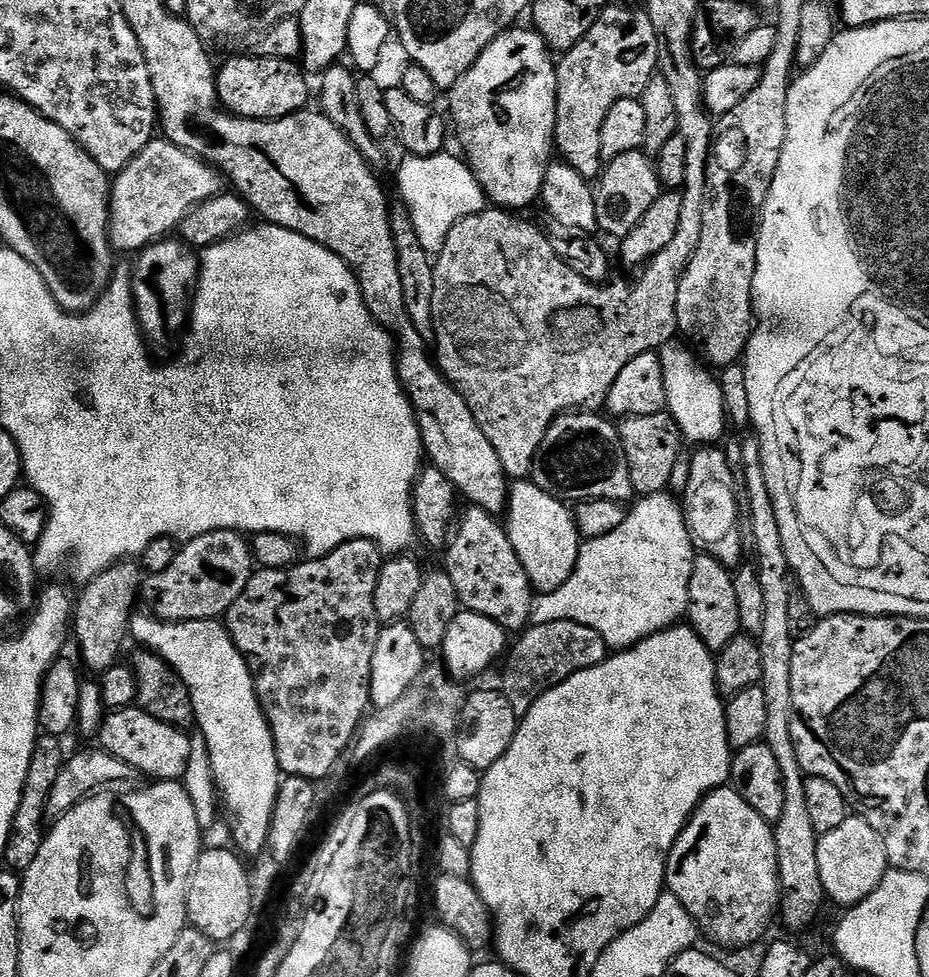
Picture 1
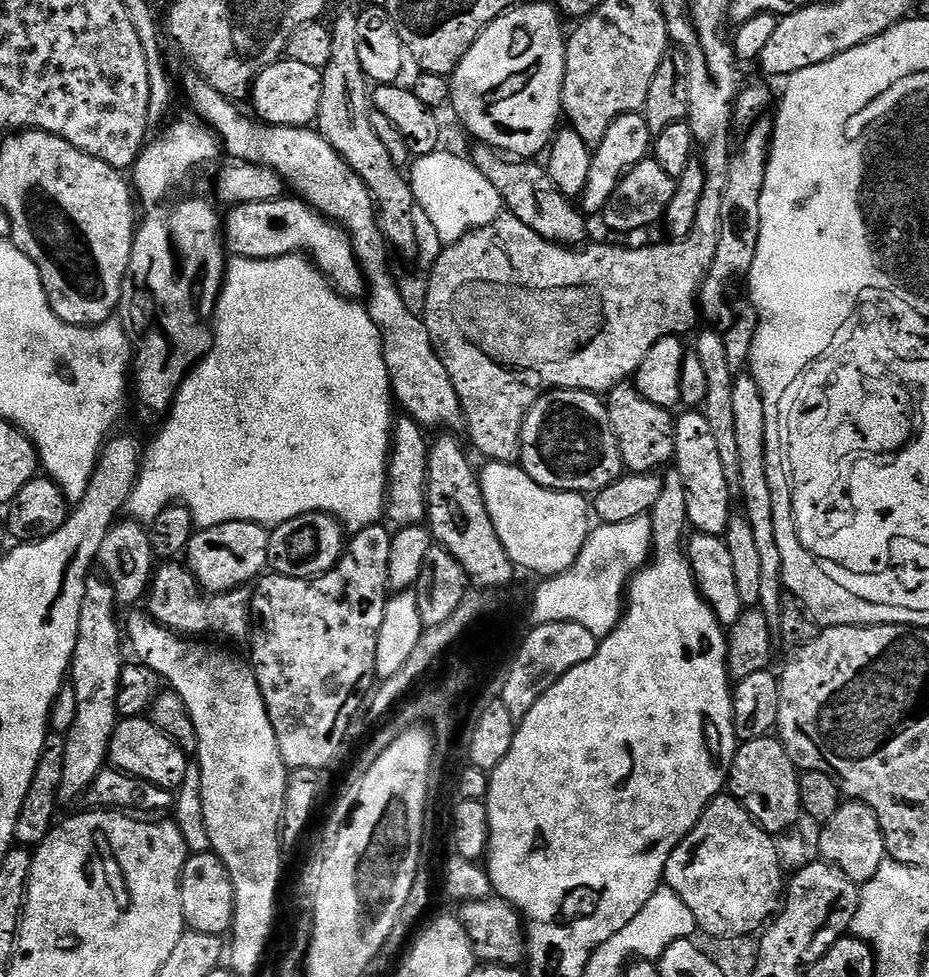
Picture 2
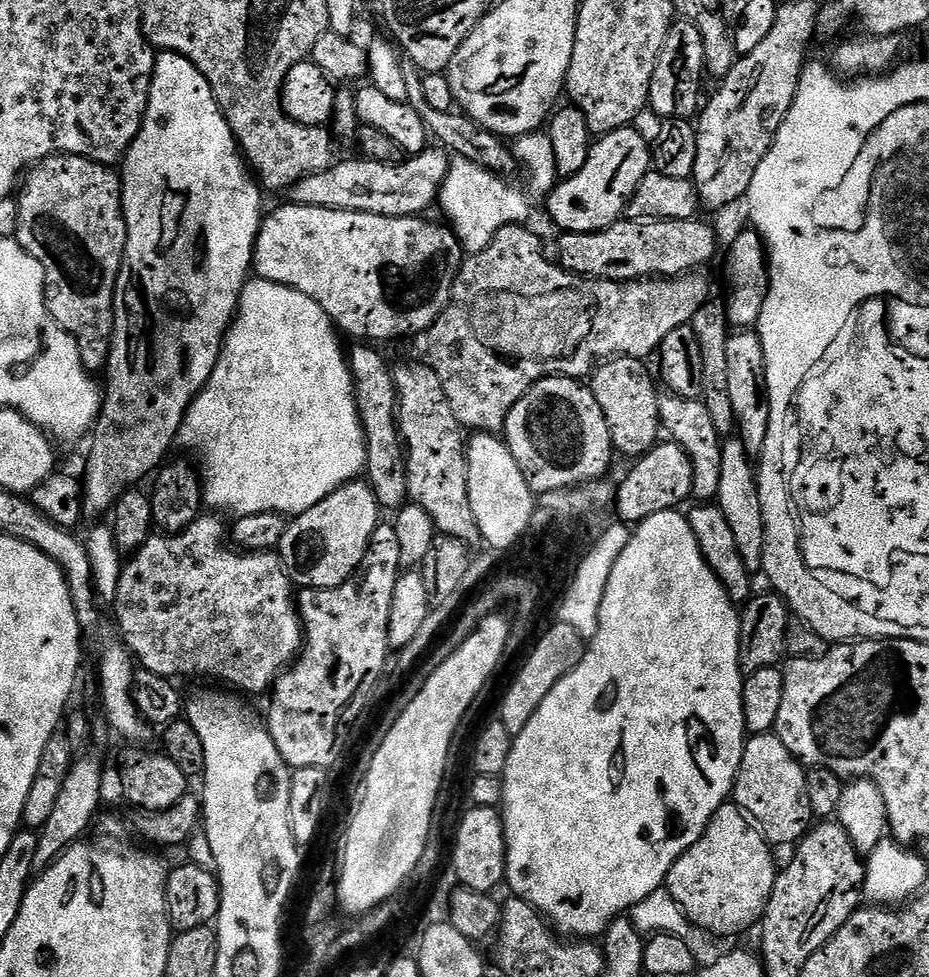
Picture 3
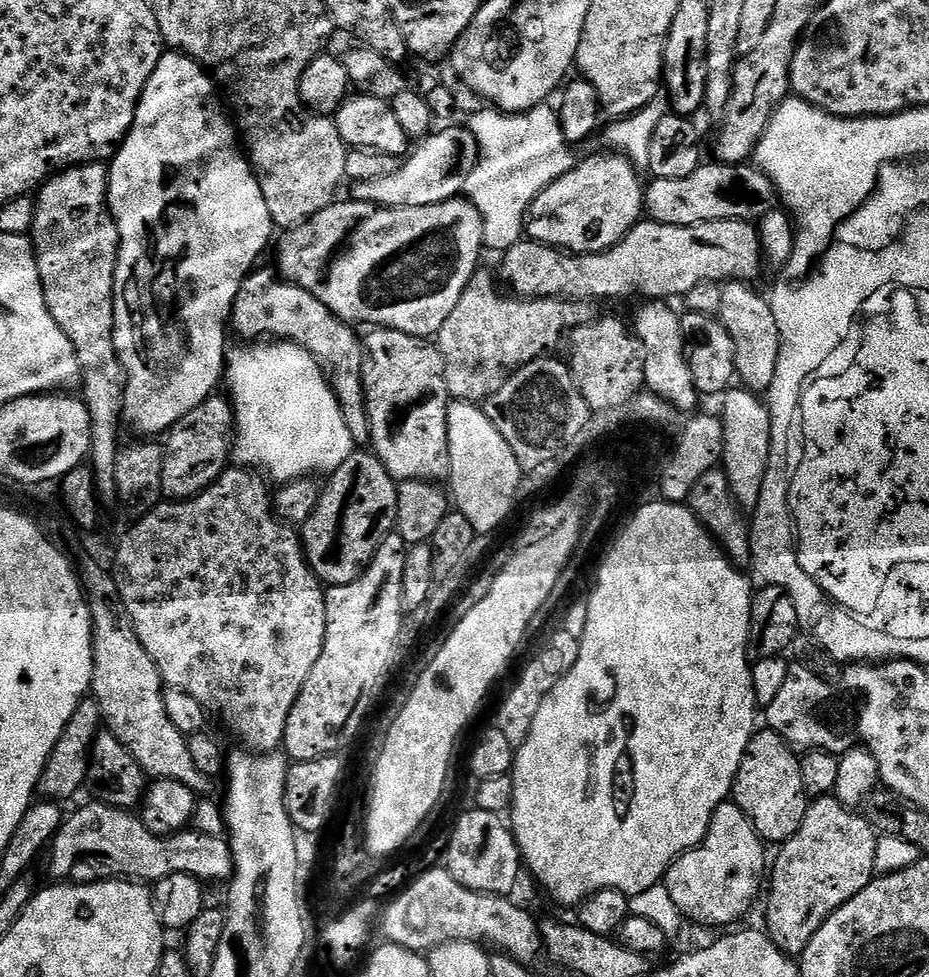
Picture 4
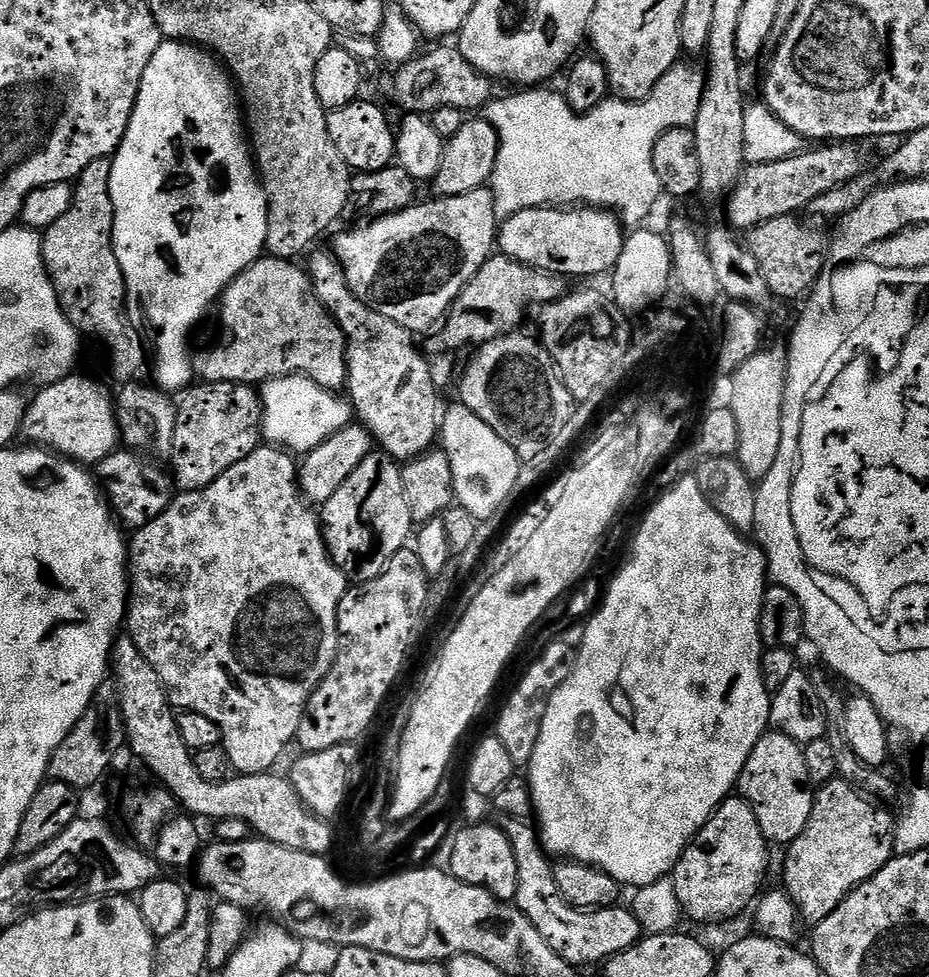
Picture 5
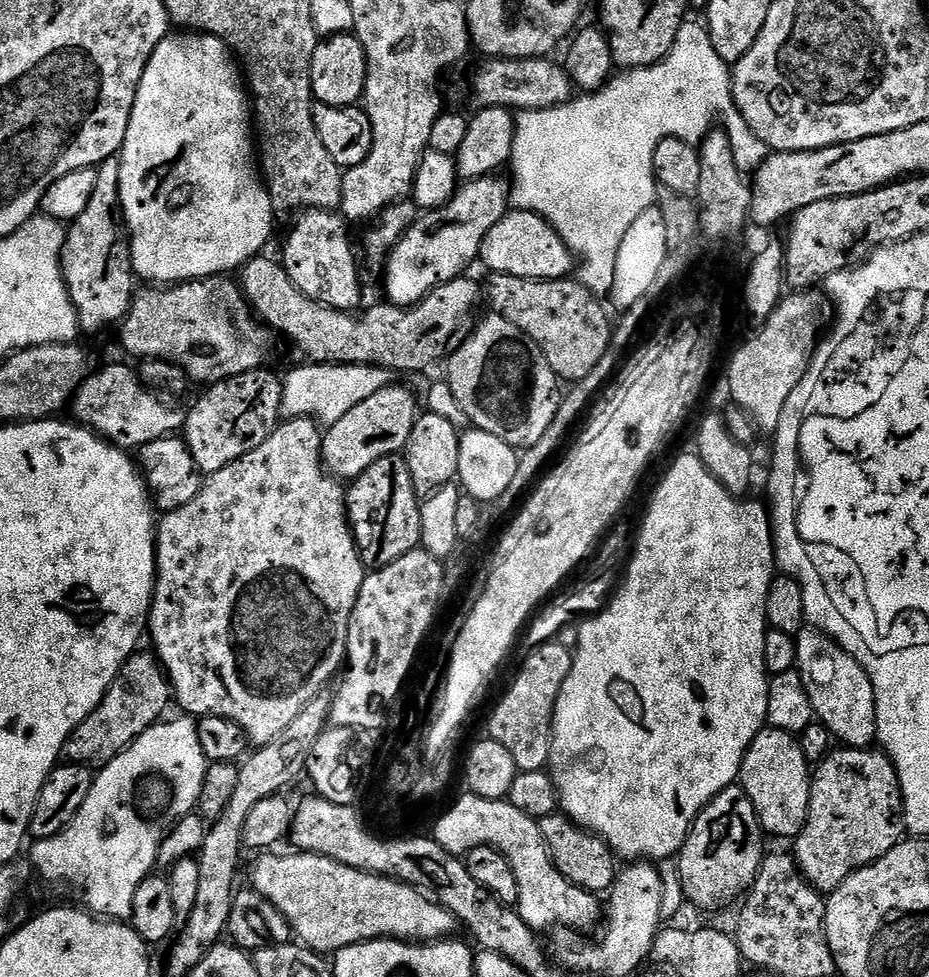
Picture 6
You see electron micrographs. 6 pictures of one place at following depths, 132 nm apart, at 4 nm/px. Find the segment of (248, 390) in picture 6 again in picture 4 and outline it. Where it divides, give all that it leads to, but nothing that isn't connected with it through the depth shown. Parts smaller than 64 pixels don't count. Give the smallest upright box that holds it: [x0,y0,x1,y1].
[162,394,234,502]

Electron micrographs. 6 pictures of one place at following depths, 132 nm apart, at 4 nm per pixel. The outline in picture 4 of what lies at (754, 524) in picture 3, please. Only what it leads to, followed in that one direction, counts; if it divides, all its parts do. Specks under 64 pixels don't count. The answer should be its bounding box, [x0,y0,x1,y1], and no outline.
[718,386,772,510]

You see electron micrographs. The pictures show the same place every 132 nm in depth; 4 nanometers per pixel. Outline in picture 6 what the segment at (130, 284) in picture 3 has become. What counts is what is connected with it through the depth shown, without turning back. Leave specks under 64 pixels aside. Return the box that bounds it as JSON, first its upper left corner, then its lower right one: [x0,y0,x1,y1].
[118,30,274,286]

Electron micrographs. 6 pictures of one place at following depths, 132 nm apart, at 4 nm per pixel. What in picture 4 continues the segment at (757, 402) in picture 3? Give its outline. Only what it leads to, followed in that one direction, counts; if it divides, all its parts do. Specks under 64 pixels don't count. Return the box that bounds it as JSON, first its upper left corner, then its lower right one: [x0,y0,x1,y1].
[720,282,780,393]

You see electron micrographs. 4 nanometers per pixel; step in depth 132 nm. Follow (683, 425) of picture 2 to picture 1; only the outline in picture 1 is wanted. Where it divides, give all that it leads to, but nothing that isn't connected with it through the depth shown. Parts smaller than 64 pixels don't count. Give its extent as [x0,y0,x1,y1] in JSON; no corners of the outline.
[682,446,746,570]

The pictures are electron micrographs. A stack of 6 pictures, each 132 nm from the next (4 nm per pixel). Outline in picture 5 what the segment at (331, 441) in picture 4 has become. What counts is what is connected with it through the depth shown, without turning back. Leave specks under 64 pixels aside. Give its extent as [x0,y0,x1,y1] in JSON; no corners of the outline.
[262,374,353,454]

